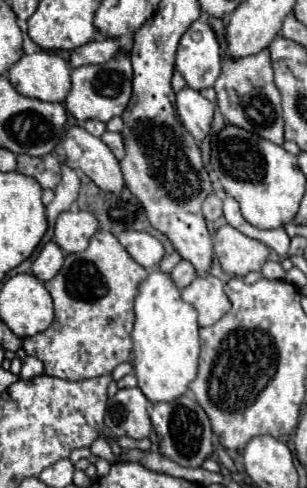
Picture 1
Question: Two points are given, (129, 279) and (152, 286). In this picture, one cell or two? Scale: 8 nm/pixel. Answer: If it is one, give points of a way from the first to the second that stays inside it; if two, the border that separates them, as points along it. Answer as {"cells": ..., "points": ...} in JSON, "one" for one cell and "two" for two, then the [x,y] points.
{"cells":"two","points":[[130,362],[133,348],[131,333],[135,324],[135,297],[137,296],[139,285],[147,279],[148,272]]}

